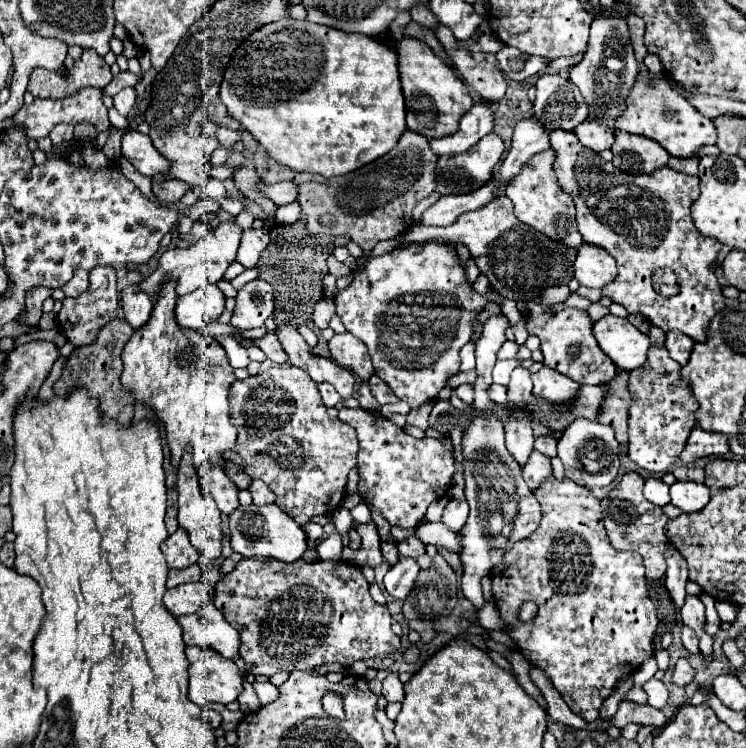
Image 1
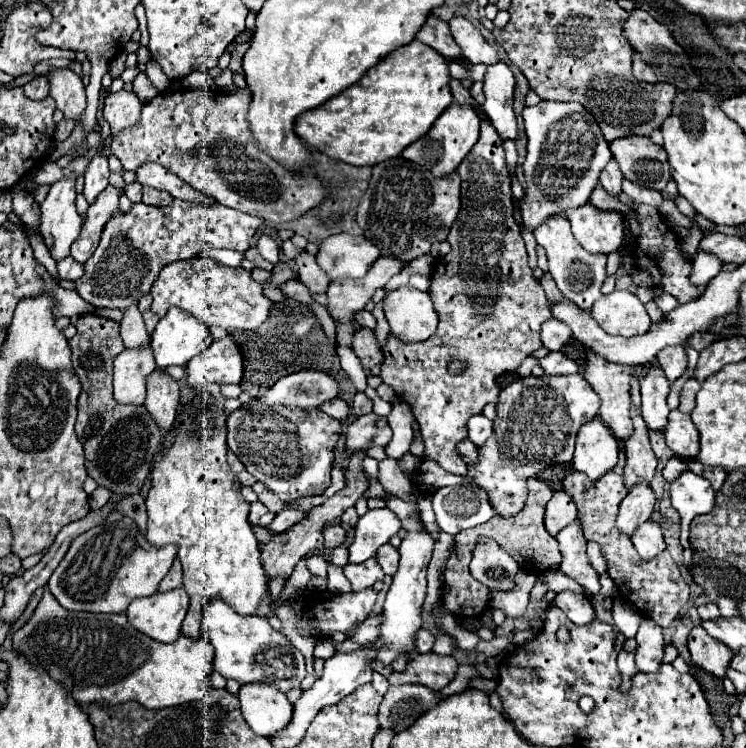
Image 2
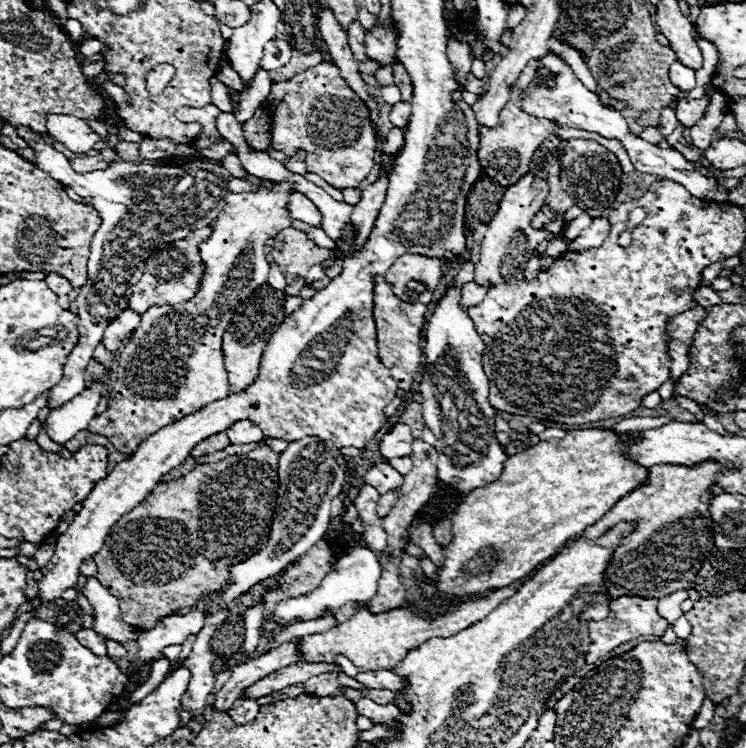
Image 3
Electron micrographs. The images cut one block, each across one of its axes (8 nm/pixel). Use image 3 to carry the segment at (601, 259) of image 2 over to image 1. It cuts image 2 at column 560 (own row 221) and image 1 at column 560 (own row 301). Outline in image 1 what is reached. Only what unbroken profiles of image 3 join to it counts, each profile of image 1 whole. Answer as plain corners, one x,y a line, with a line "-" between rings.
544,150
542,154
536,154
536,158
532,158
526,164
526,170
522,170
522,174
518,174
518,178
514,178
514,182
510,182
510,186
506,186
506,196
514,202
514,214
520,222
532,226
536,232
542,232
552,240
558,240
560,244
576,250
584,244
584,240
576,228
574,204
570,202
568,194
564,194
560,190
560,186
554,178
554,172
552,172
552,162
554,162
554,150

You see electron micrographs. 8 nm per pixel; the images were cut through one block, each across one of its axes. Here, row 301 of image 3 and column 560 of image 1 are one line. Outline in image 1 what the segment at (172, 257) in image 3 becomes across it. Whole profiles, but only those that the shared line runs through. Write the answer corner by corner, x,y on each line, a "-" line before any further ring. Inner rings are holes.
550,130
548,136
556,152
558,184
574,200
578,232
588,244
604,248
618,262
618,276
602,288
602,294
622,304
630,314
642,314
664,332
680,330
694,342
706,342
706,328
726,306
726,298
712,270
722,244
700,234
690,216
690,204
698,196
698,176
660,168
636,180
618,172
598,152
586,150
574,132
-
666,268
678,276
678,294
670,298
658,294
652,284
652,276

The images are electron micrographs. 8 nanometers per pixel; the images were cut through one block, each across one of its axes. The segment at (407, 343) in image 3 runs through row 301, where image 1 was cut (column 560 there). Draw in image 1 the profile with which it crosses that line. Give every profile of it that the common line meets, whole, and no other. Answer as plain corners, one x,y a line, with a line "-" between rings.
548,366
532,374
532,382
532,394
546,398
550,402
568,402
570,398
574,398
574,390
578,390
578,384
574,380
558,374
556,370
550,370

